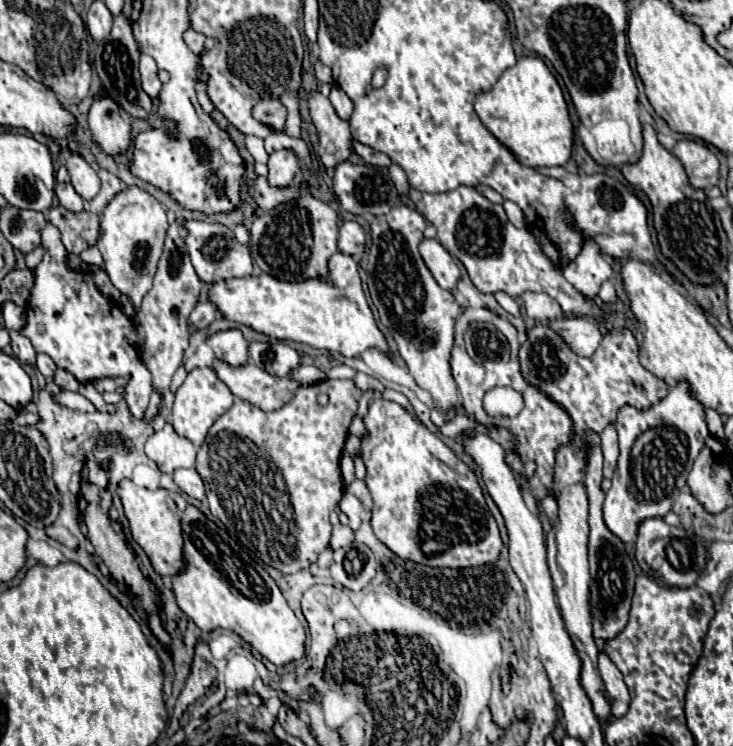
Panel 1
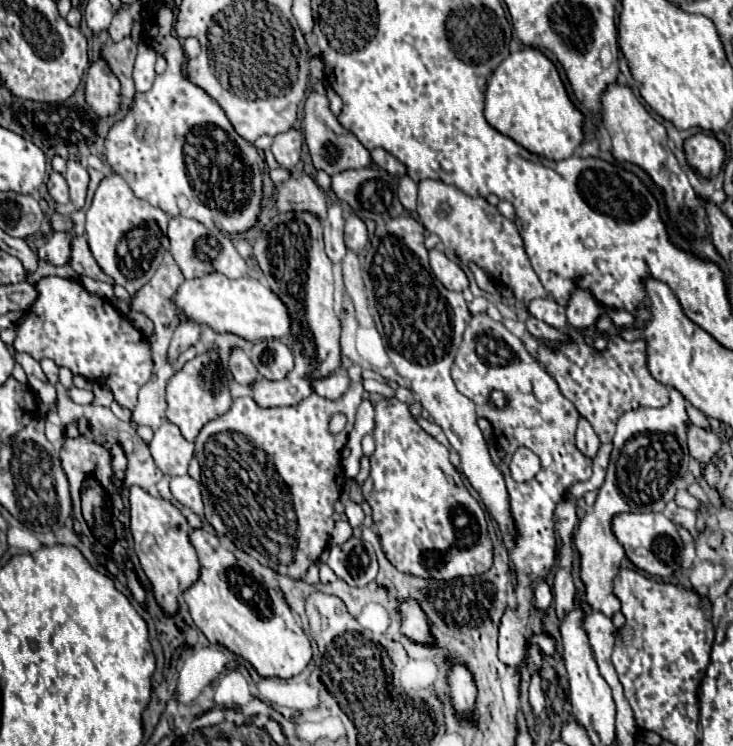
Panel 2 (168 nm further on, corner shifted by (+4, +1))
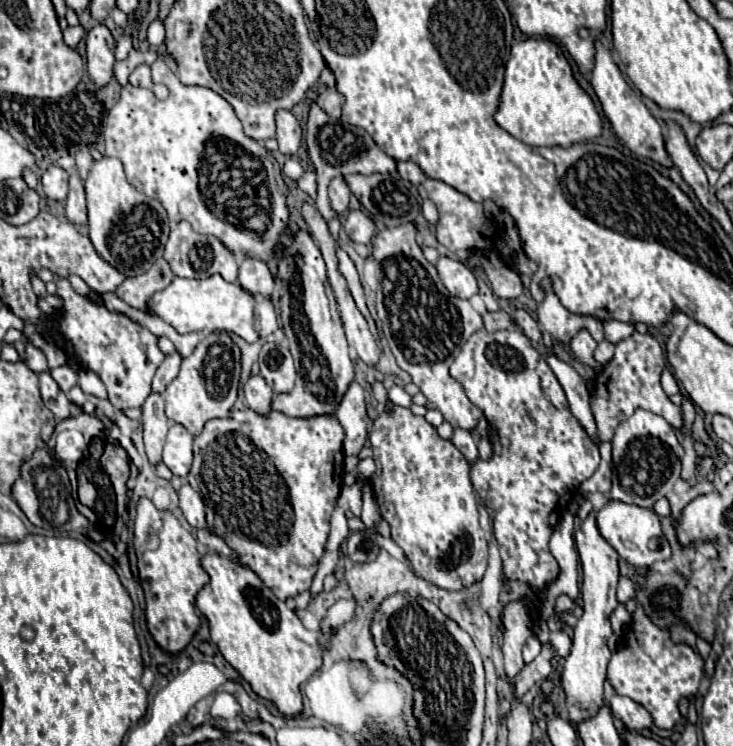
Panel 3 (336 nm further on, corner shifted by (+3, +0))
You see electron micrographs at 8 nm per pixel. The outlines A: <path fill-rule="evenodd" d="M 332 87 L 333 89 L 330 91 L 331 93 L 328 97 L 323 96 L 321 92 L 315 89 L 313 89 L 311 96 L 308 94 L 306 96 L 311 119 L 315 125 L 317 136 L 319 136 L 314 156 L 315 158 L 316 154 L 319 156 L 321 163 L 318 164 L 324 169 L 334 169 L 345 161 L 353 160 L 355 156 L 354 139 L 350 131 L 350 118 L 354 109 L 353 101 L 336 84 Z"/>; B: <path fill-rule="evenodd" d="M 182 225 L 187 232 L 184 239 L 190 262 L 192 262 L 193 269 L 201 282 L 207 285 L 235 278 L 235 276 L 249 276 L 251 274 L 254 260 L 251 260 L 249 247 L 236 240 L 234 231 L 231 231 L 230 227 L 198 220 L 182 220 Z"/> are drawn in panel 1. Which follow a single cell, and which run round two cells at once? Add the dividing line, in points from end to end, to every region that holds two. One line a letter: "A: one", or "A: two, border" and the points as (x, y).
A: two, border (328, 97), (336, 113), (349, 121)
B: one

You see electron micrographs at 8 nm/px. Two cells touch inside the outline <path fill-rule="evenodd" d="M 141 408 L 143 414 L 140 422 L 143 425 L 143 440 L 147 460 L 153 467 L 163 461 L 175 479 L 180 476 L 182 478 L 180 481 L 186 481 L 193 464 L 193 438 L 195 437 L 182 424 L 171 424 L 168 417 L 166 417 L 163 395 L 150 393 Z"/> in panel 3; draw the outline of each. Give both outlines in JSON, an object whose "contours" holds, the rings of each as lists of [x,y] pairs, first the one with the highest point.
{"contours":[[[[150,393],[141,408],[145,453],[149,463],[155,467],[162,462],[163,446],[171,422],[166,417],[163,395]]],[[[172,423],[163,446],[162,461],[175,479],[186,481],[193,464],[193,434],[182,424]]]]}

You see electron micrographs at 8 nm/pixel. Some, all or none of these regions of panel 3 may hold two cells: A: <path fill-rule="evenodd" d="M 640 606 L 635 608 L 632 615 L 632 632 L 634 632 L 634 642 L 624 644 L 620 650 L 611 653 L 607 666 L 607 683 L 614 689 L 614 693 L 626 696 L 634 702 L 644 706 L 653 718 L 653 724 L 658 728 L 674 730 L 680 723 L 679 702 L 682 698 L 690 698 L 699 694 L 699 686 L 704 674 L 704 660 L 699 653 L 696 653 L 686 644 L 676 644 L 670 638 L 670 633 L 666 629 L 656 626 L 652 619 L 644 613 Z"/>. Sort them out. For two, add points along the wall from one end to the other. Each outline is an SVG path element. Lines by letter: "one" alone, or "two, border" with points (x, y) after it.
A: one

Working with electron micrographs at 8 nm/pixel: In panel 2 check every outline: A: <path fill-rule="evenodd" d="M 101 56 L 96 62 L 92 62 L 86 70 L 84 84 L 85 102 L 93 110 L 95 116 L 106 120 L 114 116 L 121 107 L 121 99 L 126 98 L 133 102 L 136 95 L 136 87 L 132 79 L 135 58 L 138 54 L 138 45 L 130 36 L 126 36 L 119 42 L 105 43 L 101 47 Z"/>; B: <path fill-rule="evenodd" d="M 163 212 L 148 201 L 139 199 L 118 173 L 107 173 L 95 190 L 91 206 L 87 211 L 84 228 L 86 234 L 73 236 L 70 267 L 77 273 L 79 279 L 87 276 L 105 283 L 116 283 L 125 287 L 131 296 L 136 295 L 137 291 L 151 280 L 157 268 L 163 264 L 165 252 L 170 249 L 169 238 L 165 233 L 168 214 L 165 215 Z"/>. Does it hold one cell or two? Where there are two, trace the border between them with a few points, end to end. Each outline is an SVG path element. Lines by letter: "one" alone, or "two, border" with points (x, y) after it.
A: two, border (100, 58), (118, 80), (119, 94), (122, 97)
B: two, border (85, 235), (85, 240), (92, 257), (114, 282)

